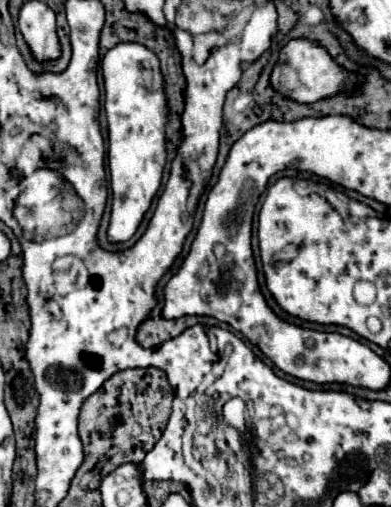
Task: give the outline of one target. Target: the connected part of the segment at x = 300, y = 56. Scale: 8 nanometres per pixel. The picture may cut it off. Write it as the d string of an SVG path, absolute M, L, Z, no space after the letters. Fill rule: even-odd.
M295 39L295 41L289 41L281 49L279 63L271 75L271 83L283 95L287 95L299 103L315 103L315 101L323 99L323 97L317 97L317 91L321 91L321 95L325 95L325 97L331 97L337 91L341 91L341 87L343 87L341 75L347 75L347 73L331 59L331 55L327 53L325 47L313 45L305 39Z

